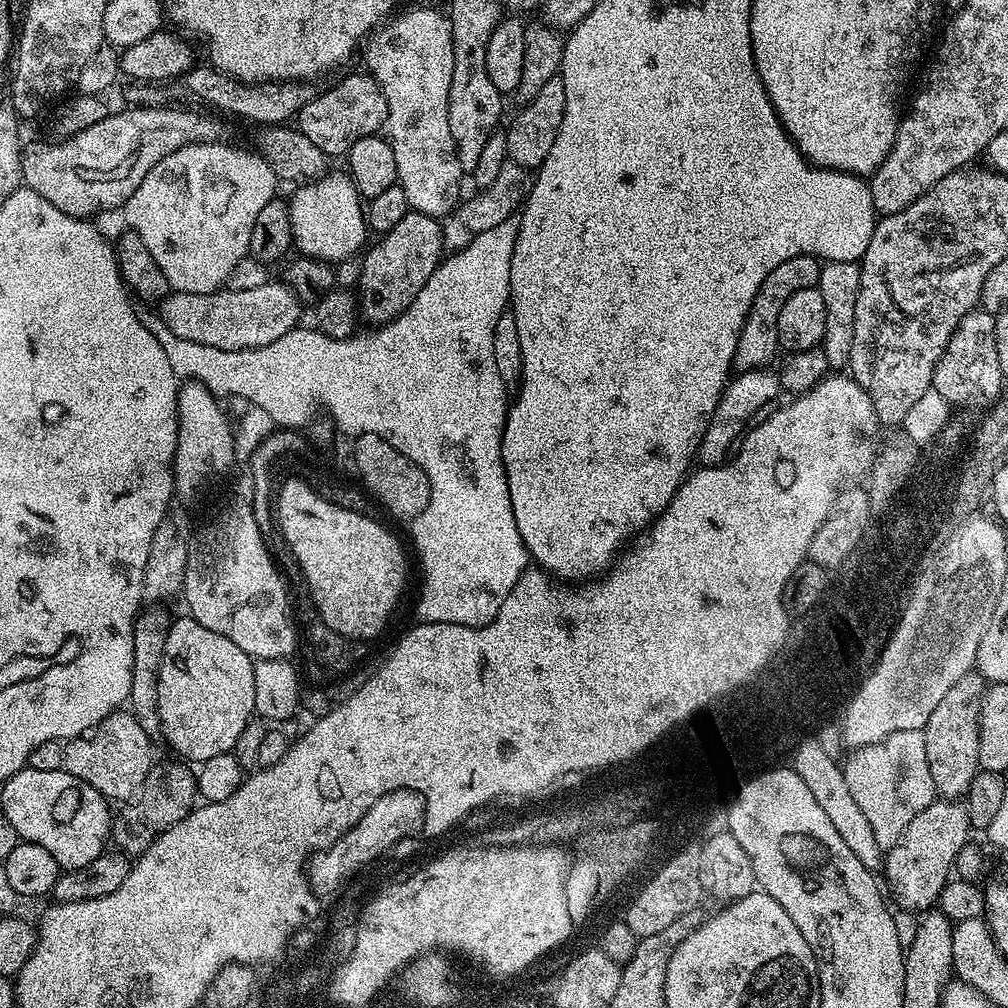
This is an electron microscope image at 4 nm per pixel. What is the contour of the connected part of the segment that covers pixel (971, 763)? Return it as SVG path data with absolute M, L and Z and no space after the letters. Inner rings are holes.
M973 670L962 674L938 706L934 706L934 714L923 726L926 742L926 766L930 766L930 778L936 787L937 797L945 801L959 801L967 797L970 782L974 782L980 768L978 758L978 714L980 713L980 697L984 695L986 681L979 672Z

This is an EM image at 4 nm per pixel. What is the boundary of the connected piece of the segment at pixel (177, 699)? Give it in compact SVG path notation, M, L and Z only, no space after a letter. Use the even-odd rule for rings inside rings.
M173 619L158 674L158 714L163 739L168 739L169 746L180 755L177 757L188 762L203 762L235 749L242 730L246 730L249 720L253 719L256 712L255 673L253 657L234 646L230 638L214 634L214 630L206 630L206 626L202 626L197 620Z

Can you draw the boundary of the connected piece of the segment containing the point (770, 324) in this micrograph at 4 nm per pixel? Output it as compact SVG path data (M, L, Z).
M802 255L782 262L782 266L774 266L774 270L770 270L770 274L766 274L766 278L750 306L736 347L734 364L740 372L764 370L771 365L768 363L775 358L776 352L778 353L780 348L776 327L778 326L778 314L782 314L782 306L786 306L790 294L798 294L798 290L803 288L817 287L820 283L821 267L821 261L817 257Z

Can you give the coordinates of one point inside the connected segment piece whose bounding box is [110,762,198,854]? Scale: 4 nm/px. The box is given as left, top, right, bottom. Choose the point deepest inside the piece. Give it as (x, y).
(166, 799)

